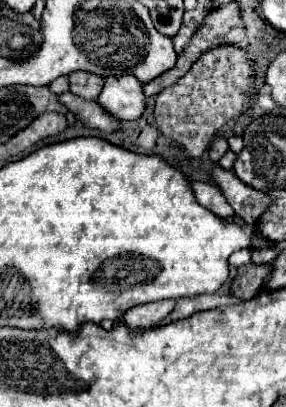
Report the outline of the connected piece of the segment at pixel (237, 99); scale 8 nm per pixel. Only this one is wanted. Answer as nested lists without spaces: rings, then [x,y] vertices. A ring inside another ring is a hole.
[[[220,45],[204,53],[178,83],[166,87],[156,97],[154,119],[158,129],[176,141],[186,157],[196,159],[208,149],[212,137],[226,121],[238,119],[242,113],[246,113],[244,105],[254,99],[250,95],[252,87],[254,73],[246,53],[234,45]]]

